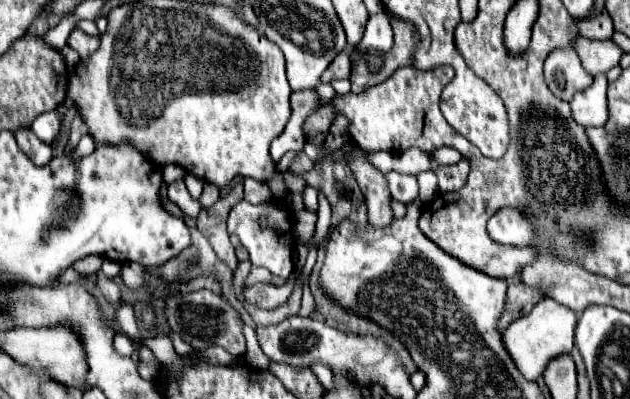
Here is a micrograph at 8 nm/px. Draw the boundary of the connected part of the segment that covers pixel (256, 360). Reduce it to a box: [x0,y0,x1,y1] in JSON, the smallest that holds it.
[242,322,270,370]

